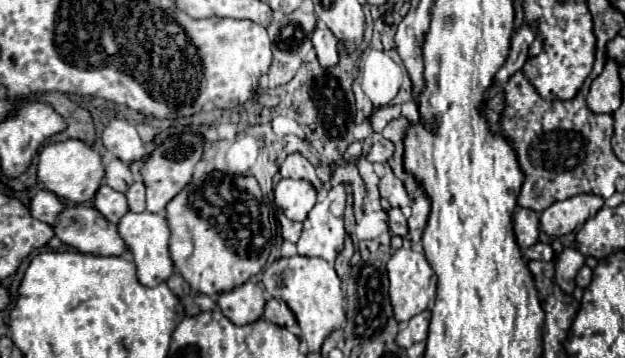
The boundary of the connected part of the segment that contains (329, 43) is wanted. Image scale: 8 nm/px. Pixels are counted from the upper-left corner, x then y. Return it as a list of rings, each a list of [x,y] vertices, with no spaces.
[[[318,22],[318,26],[314,28],[312,44],[324,68],[332,68],[338,64],[338,40],[322,22]]]

